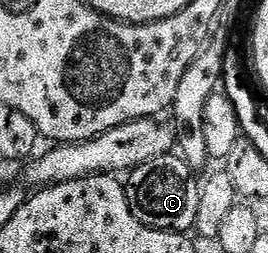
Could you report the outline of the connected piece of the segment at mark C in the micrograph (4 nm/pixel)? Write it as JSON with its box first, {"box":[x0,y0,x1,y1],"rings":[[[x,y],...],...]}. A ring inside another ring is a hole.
{"box":[125,152,201,231],"rings":[[[175,152],[142,162],[125,178],[129,212],[133,212],[141,224],[158,230],[190,231],[197,218],[201,187],[199,182],[195,183],[194,176],[191,167]]]}

